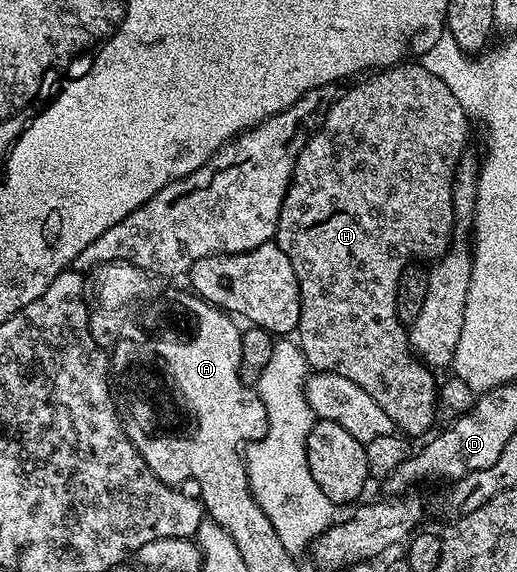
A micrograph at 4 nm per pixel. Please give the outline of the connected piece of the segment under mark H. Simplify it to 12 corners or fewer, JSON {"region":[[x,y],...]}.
{"region":[[419,62],[329,104],[275,242],[310,369],[406,437],[393,276],[453,235],[471,117]]}

